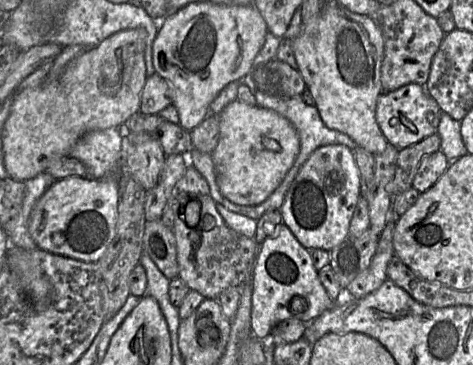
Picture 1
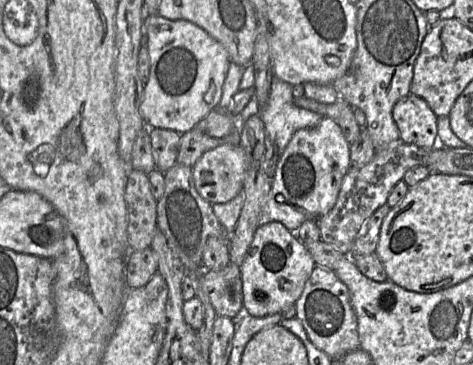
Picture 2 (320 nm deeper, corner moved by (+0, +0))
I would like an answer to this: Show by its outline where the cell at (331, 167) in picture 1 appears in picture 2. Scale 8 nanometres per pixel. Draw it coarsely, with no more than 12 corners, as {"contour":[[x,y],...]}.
{"contour":[[335,120],[296,131],[259,226],[296,232],[336,204],[350,144]]}

